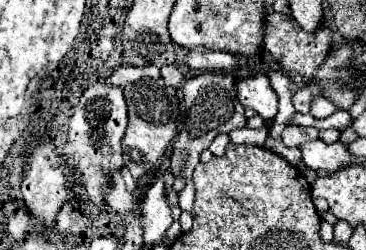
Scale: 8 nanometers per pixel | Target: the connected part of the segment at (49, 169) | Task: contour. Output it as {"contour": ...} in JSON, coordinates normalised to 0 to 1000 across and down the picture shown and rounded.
{"contour":[[[156,564],[150,572],[117,572],[117,580],[85,596],[85,628],[79,628],[79,668],[68,684],[68,716],[52,740],[57,780],[63,780],[63,828],[117,908],[145,908],[156,852],[172,836],[172,820],[189,796],[199,796],[199,748],[194,748],[194,724],[189,724],[199,684],[183,668],[178,636],[167,636],[167,596],[150,588],[150,580],[156,580]]]}

